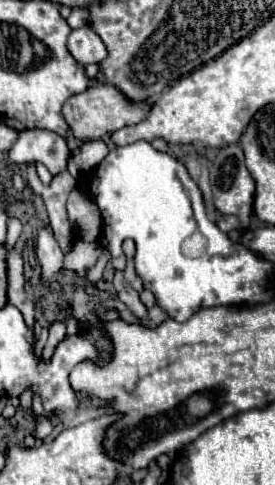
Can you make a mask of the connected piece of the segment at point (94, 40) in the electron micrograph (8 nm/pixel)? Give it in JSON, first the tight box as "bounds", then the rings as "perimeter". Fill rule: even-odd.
{"bounds":[67,28,107,64],"perimeter":[[[77,28],[67,38],[67,50],[79,64],[101,64],[107,56],[103,40],[89,28]]]}

